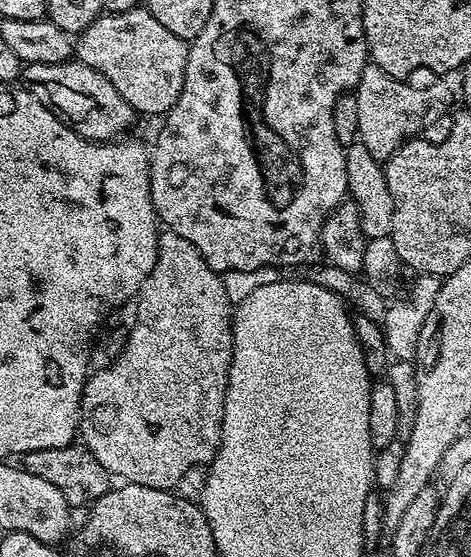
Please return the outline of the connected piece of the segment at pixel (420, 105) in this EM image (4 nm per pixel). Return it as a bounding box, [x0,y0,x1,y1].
[355,61,449,161]

